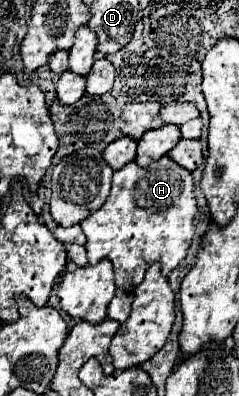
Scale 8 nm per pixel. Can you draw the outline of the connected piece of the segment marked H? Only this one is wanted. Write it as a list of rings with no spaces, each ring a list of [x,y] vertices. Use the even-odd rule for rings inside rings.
[[[162,156],[158,162],[152,162],[148,168],[140,168],[136,162],[128,162],[124,168],[114,172],[112,178],[112,192],[108,200],[102,204],[100,210],[90,214],[86,222],[80,222],[84,234],[86,234],[86,250],[88,250],[88,262],[98,264],[102,258],[108,258],[114,264],[114,280],[116,286],[132,292],[142,280],[146,268],[150,268],[152,262],[162,264],[162,274],[168,276],[186,256],[192,236],[194,236],[194,216],[196,216],[196,198],[192,190],[192,174],[178,166],[172,158]]]

